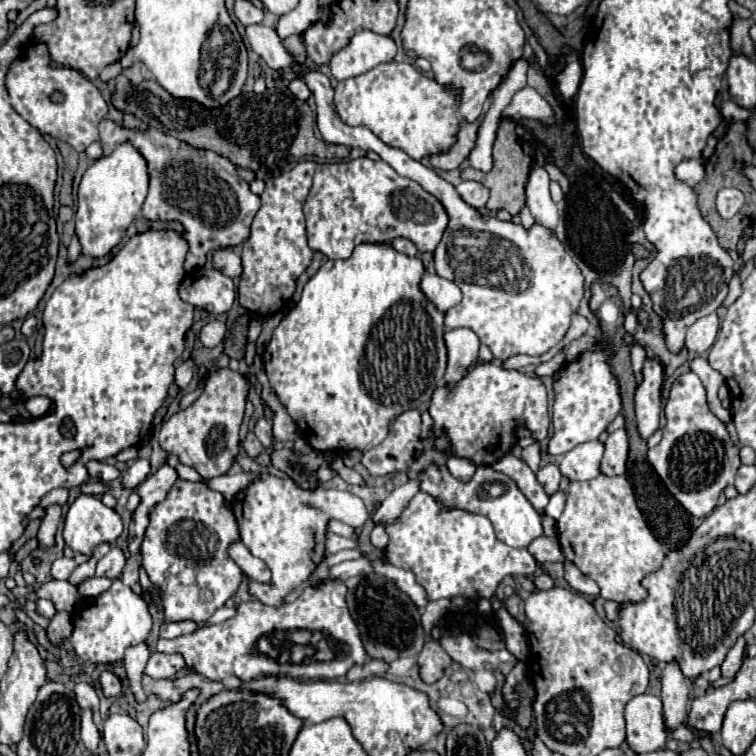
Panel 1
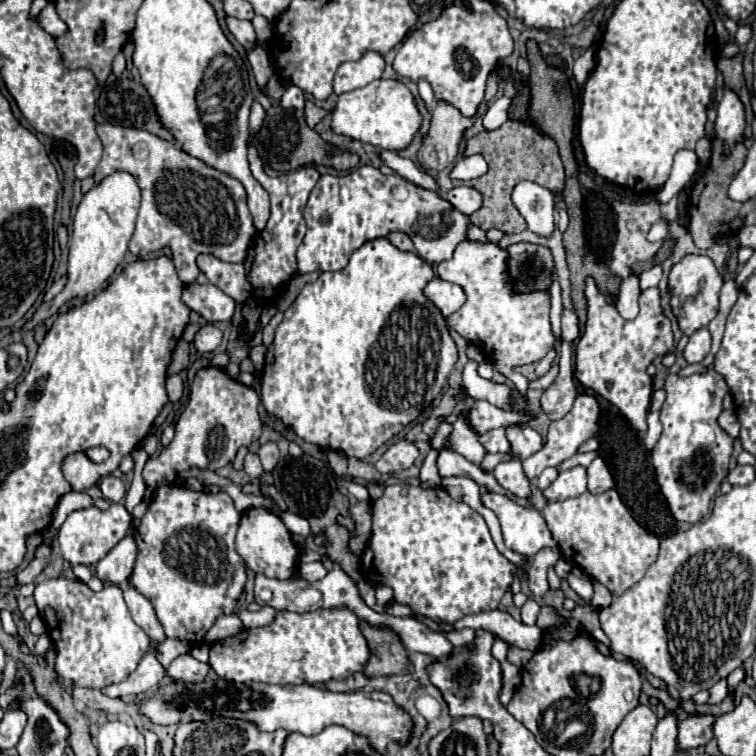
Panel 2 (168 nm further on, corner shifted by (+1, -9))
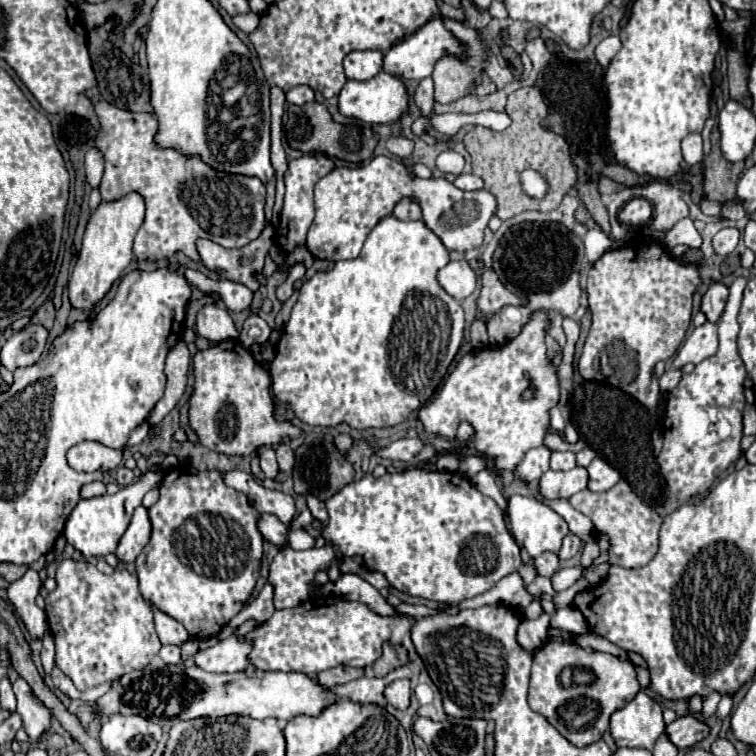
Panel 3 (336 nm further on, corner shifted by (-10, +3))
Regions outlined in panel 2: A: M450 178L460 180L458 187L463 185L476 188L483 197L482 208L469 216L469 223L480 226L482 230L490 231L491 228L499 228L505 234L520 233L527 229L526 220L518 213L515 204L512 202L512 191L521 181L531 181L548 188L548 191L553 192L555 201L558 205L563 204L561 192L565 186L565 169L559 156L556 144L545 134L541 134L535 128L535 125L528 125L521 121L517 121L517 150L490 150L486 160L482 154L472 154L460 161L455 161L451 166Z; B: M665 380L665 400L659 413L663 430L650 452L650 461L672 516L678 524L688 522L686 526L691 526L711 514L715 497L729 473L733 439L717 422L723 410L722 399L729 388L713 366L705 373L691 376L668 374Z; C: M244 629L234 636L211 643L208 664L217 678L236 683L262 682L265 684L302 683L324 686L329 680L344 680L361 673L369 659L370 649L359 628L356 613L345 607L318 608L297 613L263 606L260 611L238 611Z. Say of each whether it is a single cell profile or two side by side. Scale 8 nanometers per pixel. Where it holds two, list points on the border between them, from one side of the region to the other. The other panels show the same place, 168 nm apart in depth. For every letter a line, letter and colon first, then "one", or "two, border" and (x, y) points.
A: two, border (486, 160), (488, 167), (484, 175), (460, 181)
B: one
C: two, border (277, 611), (269, 623), (244, 629)

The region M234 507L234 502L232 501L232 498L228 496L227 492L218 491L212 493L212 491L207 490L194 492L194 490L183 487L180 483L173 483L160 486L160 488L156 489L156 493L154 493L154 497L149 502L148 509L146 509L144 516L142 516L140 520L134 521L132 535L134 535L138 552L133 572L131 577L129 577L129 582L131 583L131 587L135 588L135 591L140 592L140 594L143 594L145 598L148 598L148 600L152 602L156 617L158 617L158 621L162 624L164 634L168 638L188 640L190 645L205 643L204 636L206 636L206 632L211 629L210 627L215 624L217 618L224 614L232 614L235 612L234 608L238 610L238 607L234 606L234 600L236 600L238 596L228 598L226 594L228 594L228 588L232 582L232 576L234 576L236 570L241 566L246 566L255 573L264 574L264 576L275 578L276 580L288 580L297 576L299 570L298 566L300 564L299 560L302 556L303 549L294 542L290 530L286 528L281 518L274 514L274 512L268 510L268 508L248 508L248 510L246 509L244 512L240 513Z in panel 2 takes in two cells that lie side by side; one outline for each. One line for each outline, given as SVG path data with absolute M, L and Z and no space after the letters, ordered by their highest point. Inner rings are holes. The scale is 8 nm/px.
M173 483L160 486L160 488L156 489L156 493L154 493L154 497L149 502L148 509L146 509L144 516L142 516L140 520L134 521L132 535L134 535L138 552L133 572L131 577L129 577L129 582L131 583L131 587L135 588L135 591L140 592L140 594L143 594L145 598L148 598L148 600L152 602L156 617L158 617L158 621L162 624L164 634L168 638L188 640L190 645L205 643L204 636L206 636L206 632L211 629L210 627L215 624L217 618L224 614L232 614L235 612L234 608L238 610L238 607L234 606L234 600L236 600L238 596L234 596L234 598L228 598L228 596L226 596L232 582L232 576L234 576L238 568L245 566L243 559L236 552L235 547L235 537L239 528L241 513L234 507L234 502L232 498L228 496L227 492L218 491L212 493L212 491L207 490L194 492L194 490L183 487L180 483Z
M248 508L241 512L235 547L244 565L255 573L276 580L288 580L297 576L303 549L294 542L290 530L286 528L281 518L268 508Z

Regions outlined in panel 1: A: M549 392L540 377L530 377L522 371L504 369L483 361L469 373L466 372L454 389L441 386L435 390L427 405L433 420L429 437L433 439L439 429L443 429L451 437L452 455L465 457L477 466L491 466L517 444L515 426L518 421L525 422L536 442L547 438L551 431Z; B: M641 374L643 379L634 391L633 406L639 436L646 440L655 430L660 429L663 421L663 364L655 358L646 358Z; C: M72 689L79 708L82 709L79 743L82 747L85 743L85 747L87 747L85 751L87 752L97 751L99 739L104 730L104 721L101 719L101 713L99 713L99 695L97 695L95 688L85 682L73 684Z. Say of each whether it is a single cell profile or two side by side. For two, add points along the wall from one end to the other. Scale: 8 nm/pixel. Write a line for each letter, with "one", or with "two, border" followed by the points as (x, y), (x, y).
A: one
B: one
C: two, border (82, 710), (87, 709), (90, 712), (92, 721), (100, 735)

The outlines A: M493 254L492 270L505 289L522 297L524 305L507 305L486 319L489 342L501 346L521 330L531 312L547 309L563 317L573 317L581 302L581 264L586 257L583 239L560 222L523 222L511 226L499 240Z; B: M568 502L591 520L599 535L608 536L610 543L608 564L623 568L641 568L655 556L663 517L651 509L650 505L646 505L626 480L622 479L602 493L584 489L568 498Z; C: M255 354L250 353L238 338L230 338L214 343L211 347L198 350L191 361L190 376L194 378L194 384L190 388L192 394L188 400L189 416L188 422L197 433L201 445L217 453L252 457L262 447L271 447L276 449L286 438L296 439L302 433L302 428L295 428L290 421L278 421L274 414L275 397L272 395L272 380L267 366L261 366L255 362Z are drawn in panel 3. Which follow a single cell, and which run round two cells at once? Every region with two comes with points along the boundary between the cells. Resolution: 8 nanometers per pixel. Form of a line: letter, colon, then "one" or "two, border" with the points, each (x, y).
A: one
B: one
C: one

